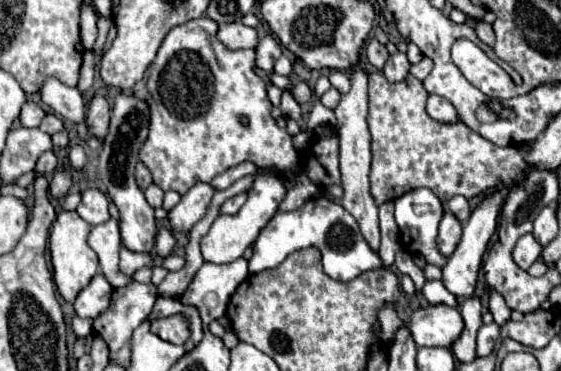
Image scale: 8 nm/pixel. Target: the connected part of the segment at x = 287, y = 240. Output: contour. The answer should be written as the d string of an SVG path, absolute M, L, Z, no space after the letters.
M310 199L292 213L276 213L272 217L272 221L260 231L256 239L248 269L250 273L260 273L264 269L278 267L290 253L304 247L320 249L324 271L336 281L350 281L364 271L382 267L380 255L368 245L360 233L358 221L348 211L344 211L344 207L326 199Z

